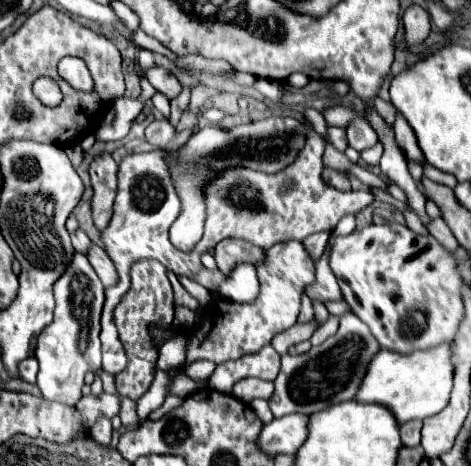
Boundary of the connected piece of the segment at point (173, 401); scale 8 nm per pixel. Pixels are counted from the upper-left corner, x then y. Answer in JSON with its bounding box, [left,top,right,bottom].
[150,396,182,420]

